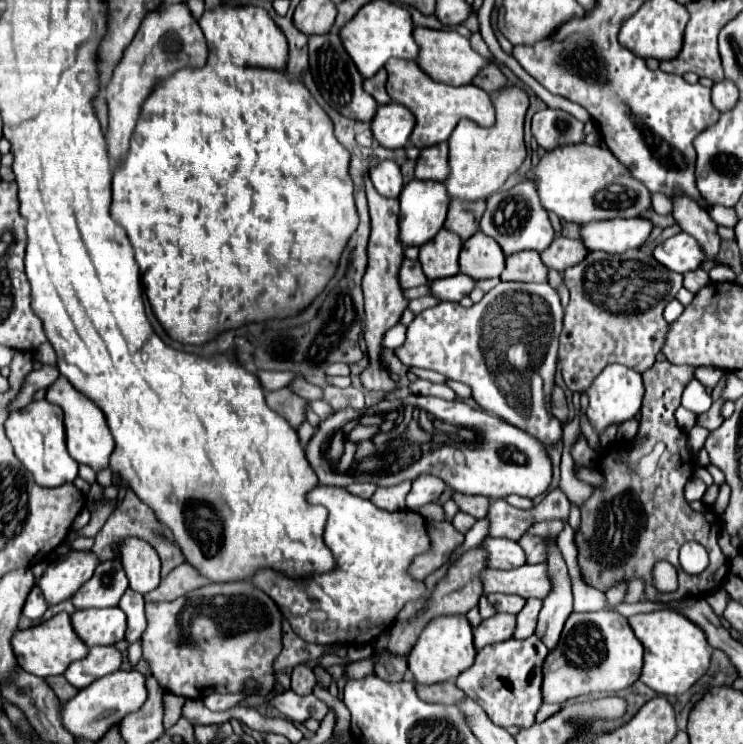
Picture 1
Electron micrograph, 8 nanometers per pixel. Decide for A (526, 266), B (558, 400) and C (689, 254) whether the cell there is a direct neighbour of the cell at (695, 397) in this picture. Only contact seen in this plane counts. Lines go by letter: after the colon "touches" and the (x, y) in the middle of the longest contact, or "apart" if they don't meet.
A: apart
B: apart
C: apart

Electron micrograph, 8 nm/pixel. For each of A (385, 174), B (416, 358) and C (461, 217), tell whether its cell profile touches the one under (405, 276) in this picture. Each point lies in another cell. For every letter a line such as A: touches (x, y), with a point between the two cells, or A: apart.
A: apart
B: apart
C: apart

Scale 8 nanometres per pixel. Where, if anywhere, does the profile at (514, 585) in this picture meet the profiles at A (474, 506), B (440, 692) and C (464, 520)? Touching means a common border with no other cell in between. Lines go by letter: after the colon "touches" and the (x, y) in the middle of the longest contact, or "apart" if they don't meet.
A: apart
B: apart
C: apart

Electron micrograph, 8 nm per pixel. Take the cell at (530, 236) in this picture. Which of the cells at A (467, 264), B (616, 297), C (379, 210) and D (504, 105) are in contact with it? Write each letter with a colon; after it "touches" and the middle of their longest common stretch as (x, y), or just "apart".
A: touches (495, 241)
B: apart
C: apart
D: touches (491, 194)

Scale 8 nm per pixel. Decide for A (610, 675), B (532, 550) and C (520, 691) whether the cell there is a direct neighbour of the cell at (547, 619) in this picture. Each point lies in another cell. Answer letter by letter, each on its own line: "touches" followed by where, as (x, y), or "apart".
A: touches (561, 631)
B: touches (544, 550)
C: touches (541, 640)

